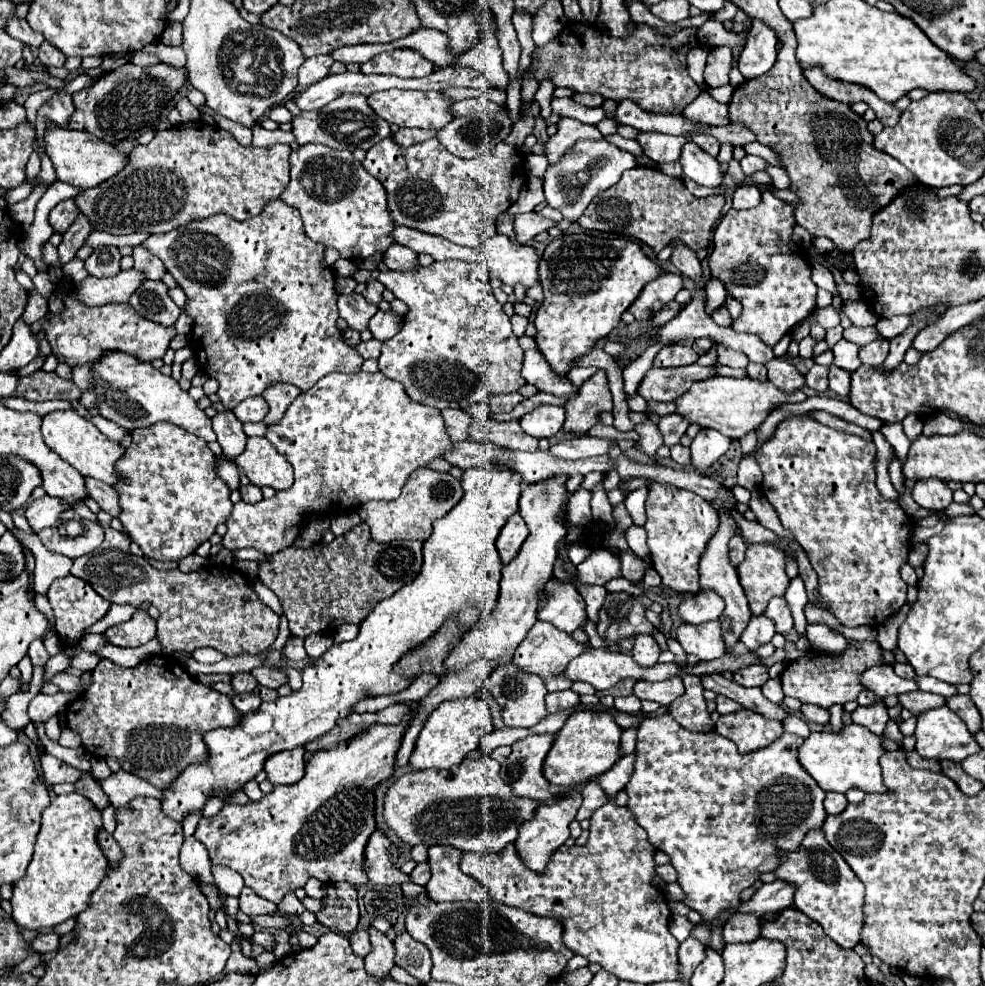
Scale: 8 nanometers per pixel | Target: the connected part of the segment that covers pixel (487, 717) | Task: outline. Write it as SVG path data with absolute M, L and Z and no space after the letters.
M476 696L462 698L462 700L450 700L442 702L438 708L430 712L430 716L424 722L424 728L420 730L420 736L416 740L414 752L410 756L410 766L414 770L426 770L426 768L452 768L460 764L470 750L474 750L480 740L494 730L492 714L484 700L478 700Z

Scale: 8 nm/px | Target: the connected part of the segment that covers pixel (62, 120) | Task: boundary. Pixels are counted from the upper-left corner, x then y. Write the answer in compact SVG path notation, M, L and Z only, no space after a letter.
M56 94L52 96L40 110L38 110L38 124L36 124L36 134L40 140L40 148L42 148L42 136L44 136L44 126L46 122L54 122L60 126L66 126L70 116L74 114L74 104L72 104L72 96L64 96L64 94Z

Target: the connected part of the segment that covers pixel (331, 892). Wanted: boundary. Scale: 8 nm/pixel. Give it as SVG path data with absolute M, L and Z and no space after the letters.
M328 884L328 894L322 898L322 908L316 912L316 918L334 932L354 932L358 924L358 900L354 884Z

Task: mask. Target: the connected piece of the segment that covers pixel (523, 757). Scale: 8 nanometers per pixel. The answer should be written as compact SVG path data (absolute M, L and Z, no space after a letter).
M552 734L528 736L512 744L512 754L502 764L502 780L514 788L514 796L530 800L550 800L552 786L542 776L542 762L554 742Z

